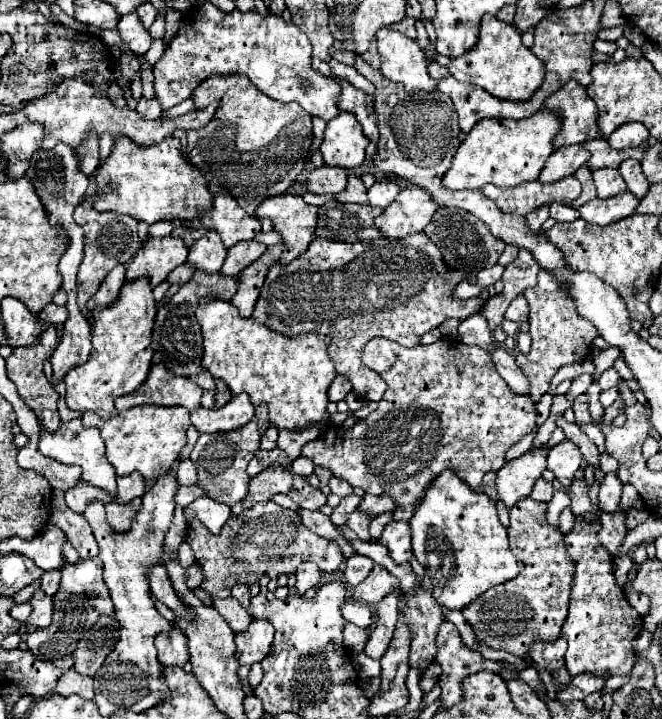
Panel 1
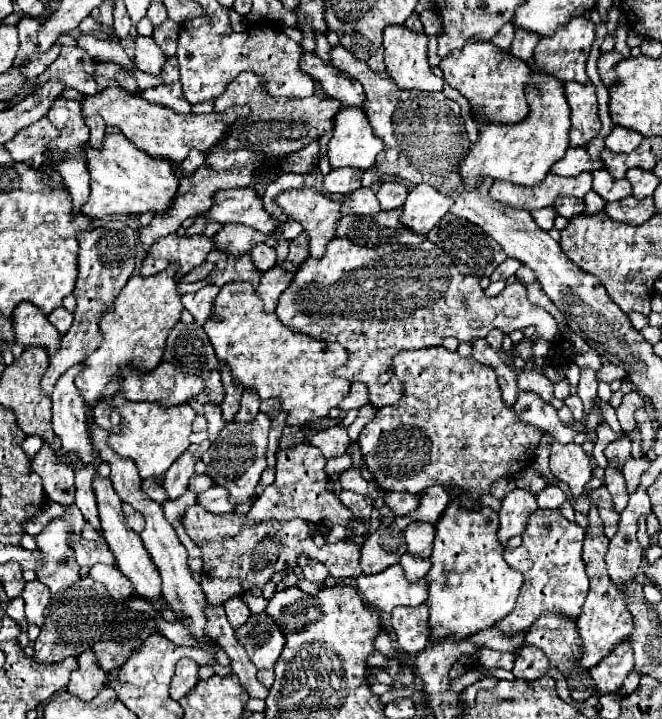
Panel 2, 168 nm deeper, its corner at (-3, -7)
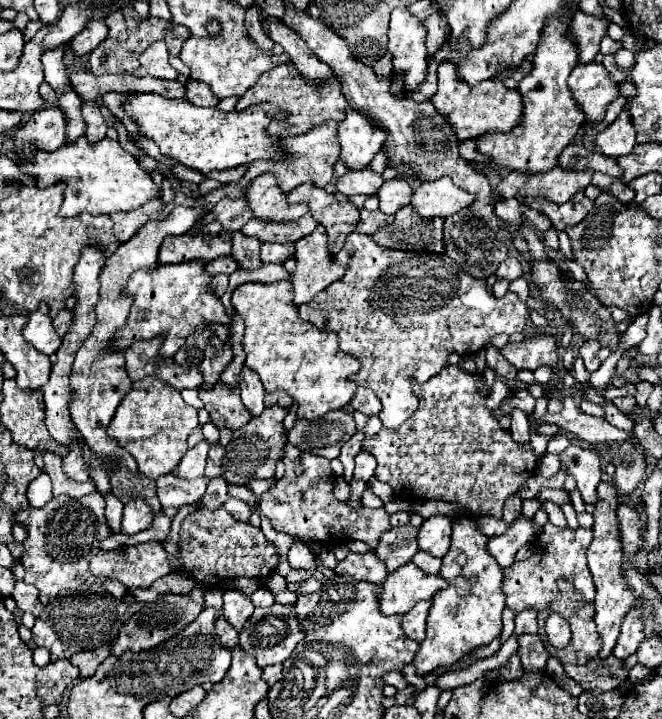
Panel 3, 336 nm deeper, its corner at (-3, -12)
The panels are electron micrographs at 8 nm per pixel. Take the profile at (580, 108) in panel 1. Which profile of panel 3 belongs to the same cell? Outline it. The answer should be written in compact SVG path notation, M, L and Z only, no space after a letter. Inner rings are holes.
M603 64L575 66L569 76L569 90L579 110L585 114L583 130L593 130L605 118L607 104L617 96L617 82L603 68Z

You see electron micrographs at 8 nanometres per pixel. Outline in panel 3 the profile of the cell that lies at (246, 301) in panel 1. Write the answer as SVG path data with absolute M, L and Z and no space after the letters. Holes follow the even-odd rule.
M317 226L309 236L295 242L295 262L297 262L297 268L293 272L293 304L295 306L311 302L311 298L317 292L333 284L335 280L339 280L345 272L343 266L335 266L331 262L331 254L327 252L327 234L323 226Z

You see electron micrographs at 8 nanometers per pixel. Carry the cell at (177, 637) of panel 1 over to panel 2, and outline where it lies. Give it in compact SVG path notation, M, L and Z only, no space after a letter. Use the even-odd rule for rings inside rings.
M181 659L177 663L177 671L171 681L171 699L179 701L183 695L187 695L187 691L195 687L195 683L199 681L197 671L199 671L199 665L191 659Z

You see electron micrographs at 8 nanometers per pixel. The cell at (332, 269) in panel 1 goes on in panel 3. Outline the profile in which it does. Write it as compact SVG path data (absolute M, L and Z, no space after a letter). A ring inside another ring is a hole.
M353 232L353 234L347 236L343 250L337 252L337 254L333 254L333 260L335 260L335 264L341 264L341 266L347 268L345 274L343 274L343 278L339 278L335 284L327 286L323 292L319 292L309 304L299 306L299 318L301 318L303 322L309 322L309 324L313 324L313 326L325 330L325 332L335 332L335 334L339 336L339 348L341 348L343 352L355 356L355 358L361 362L361 368L359 368L359 372L357 372L357 378L353 378L353 380L355 380L359 386L371 388L371 390L375 392L375 396L381 400L383 408L381 408L381 412L379 412L379 418L381 418L381 422L383 422L385 428L397 428L399 424L403 424L403 420L407 420L407 418L417 410L417 404L419 404L419 402L417 402L417 398L415 398L415 394L413 394L411 378L415 378L415 380L419 380L419 382L425 382L425 380L429 380L431 376L435 376L435 374L439 374L439 372L443 370L443 366L447 364L447 354L449 354L449 352L459 352L461 356L473 356L475 352L479 352L481 348L485 348L485 344L491 342L493 336L497 336L497 334L509 334L509 336L511 336L511 334L523 332L525 326L527 326L527 312L529 312L529 308L525 306L525 302L523 302L515 292L507 292L503 298L495 298L495 294L491 292L491 288L487 286L485 280L475 280L475 278L467 276L467 274L463 272L463 268L459 268L453 260L447 260L447 258L441 256L441 254L391 250L391 248L383 248L383 246L375 244L375 242L373 242L369 236L365 236L365 234Z

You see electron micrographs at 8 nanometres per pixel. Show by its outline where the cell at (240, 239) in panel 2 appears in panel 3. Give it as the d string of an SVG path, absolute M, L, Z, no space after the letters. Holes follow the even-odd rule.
M305 214L297 222L291 224L259 224L259 220L249 220L239 232L251 236L255 240L271 242L271 244L287 244L305 238L311 230L315 230L317 220L311 214Z

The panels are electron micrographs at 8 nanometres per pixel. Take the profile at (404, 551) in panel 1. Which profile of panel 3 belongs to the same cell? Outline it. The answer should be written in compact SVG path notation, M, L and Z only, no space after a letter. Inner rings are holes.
M431 516L427 518L417 532L419 550L443 558L451 544L451 520L449 516Z

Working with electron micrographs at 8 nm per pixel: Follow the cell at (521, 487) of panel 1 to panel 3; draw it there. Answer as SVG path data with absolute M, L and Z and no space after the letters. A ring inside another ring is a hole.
M517 516L511 524L509 530L501 536L491 536L487 550L491 556L495 556L495 560L499 562L501 568L507 568L513 564L515 560L515 552L521 546L527 546L529 542L533 542L535 538L535 524L531 518L525 516Z

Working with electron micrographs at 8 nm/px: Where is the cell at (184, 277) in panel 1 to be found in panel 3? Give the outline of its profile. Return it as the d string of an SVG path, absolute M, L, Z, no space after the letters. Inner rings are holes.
M223 256L219 260L213 260L205 266L205 272L209 272L211 276L217 276L217 274L233 274L237 270L237 264L235 260L231 260L231 256Z

